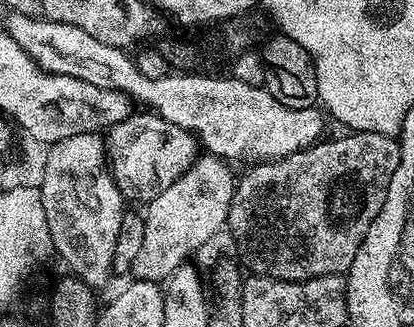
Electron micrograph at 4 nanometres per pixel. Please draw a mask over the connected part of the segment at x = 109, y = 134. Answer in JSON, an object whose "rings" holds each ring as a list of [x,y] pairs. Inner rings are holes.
{"rings":[[[132,112],[105,131],[106,156],[110,174],[116,180],[123,199],[135,198],[139,204],[151,202],[164,188],[172,188],[180,176],[199,157],[200,142],[184,128],[168,124],[153,112]]]}

